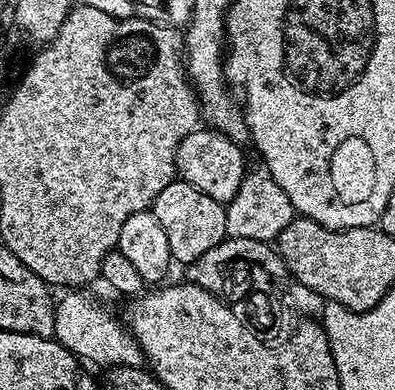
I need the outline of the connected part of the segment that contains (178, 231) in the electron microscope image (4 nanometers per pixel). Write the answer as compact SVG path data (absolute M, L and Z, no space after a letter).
M176 180L170 182L155 197L153 212L157 216L157 224L169 239L171 257L176 263L186 264L197 260L209 248L217 248L229 236L227 233L227 208L226 205L213 196L205 196L197 188L193 188L187 182Z

